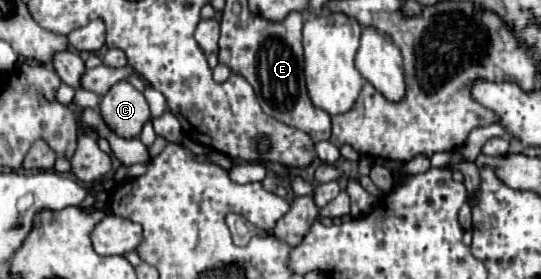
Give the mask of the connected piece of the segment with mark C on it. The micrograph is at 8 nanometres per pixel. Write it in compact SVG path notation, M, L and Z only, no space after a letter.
M118 81L100 101L100 113L106 125L120 137L138 137L144 123L150 121L150 109L144 95L128 81Z

